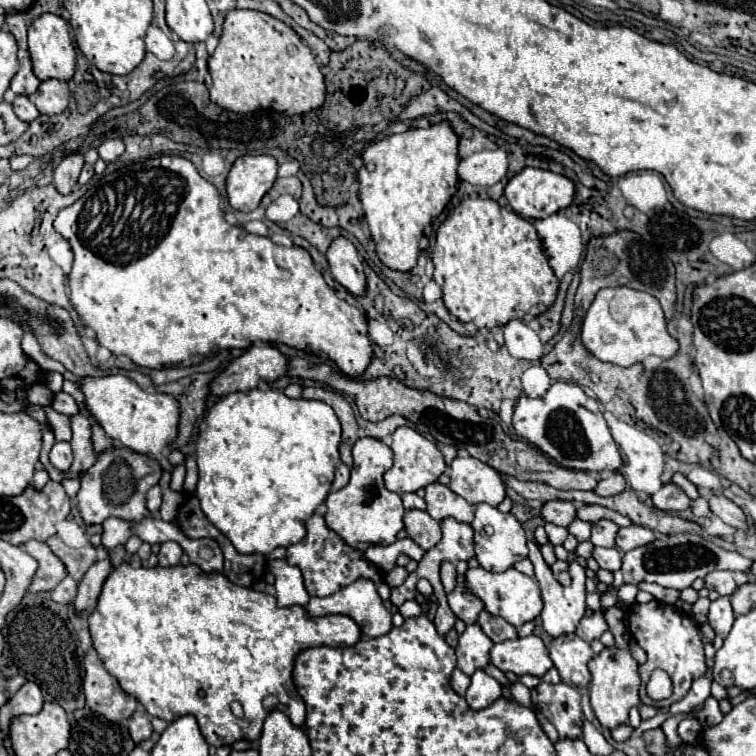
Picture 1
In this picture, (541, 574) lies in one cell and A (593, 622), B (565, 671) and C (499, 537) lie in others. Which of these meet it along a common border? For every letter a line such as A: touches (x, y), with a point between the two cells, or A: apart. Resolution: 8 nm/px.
A: touches (579, 623)
B: touches (564, 634)
C: touches (527, 548)

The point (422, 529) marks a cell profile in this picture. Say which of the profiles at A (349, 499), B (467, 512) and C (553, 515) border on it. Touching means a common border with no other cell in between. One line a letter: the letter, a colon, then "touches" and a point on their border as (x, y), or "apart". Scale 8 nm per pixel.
A: touches (402, 519)
B: touches (431, 516)
C: apart

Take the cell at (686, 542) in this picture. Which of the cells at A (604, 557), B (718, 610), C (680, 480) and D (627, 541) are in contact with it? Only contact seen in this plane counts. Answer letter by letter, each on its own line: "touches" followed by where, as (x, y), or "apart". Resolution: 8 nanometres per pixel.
A: touches (621, 563)
B: apart
C: apart
D: touches (641, 545)

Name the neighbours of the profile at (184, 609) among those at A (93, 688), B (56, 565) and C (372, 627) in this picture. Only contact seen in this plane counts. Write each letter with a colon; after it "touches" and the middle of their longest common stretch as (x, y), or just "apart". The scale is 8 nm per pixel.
A: touches (114, 677)
B: apart
C: touches (337, 613)

